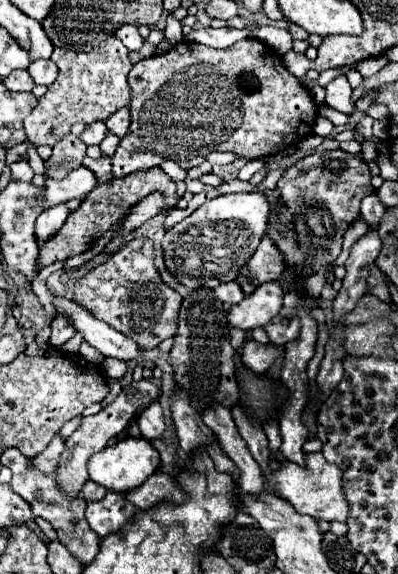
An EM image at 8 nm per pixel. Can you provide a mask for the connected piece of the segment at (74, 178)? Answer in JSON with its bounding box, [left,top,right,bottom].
[41,165,97,209]

